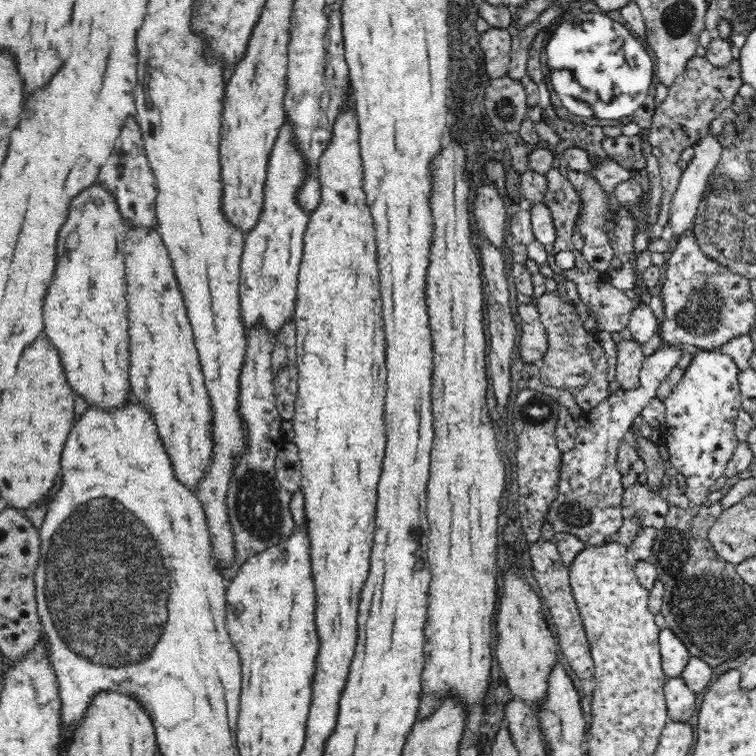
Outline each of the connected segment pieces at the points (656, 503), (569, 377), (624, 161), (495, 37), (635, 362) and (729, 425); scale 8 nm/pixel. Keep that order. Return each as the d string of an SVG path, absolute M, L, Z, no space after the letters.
M637 474L634 484L625 489L622 499L624 518L638 518L641 527L662 530L669 503L647 483L647 474Z
M545 291L537 298L536 308L546 328L549 344L540 362L539 379L546 386L567 390L577 405L583 408L583 412L589 411L610 396L610 382L606 379L608 363L598 335L586 332L584 322L580 321L576 311L576 305L566 303L550 291Z
M641 132L634 136L620 134L614 138L606 137L602 141L602 146L610 159L614 159L623 168L635 173L646 167L646 160L641 151L642 139Z
M490 27L479 38L479 48L484 53L484 68L490 79L507 76L510 64L512 36L508 29Z
M622 339L617 342L617 363L615 380L624 390L632 390L639 386L639 372L642 368L645 354L639 342L634 339Z
M700 350L692 358L692 362L684 369L680 382L672 389L668 398L663 400L666 407L664 436L670 453L668 465L674 467L684 487L684 493L693 506L701 506L706 502L708 488L724 474L726 464L730 462L732 454L738 446L738 439L734 433L734 422L743 413L742 396L738 382L738 365L731 356L718 350Z

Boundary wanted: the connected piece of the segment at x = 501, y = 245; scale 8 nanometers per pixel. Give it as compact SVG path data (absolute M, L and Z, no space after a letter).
M491 184L476 188L472 210L477 219L477 226L484 233L484 237L491 240L490 243L502 252L509 248L509 235L504 225L506 207L496 188Z

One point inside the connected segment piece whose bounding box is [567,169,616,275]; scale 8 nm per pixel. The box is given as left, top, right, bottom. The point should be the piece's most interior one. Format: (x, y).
(593, 221)

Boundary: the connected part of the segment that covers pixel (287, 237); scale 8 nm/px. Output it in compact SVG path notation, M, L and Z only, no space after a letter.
M285 122L285 124L281 127L280 132L278 132L278 136L276 136L276 142L272 148L272 152L270 152L270 156L268 158L268 166L266 172L266 180L264 186L264 202L262 206L262 212L260 213L260 218L258 218L256 222L256 226L252 228L248 234L245 235L245 245L243 247L243 254L241 256L241 272L239 276L239 299L240 299L240 308L243 311L243 323L246 327L246 332L256 326L256 324L263 324L265 329L268 329L274 336L283 328L284 324L295 316L295 300L296 300L296 288L298 282L298 273L300 262L302 262L303 256L303 248L304 248L304 230L306 230L306 226L308 224L309 215L298 203L298 192L300 192L300 188L302 188L302 184L304 184L305 172L307 171L307 162L303 160L303 156L299 153L295 145L295 140L292 132L292 125Z

